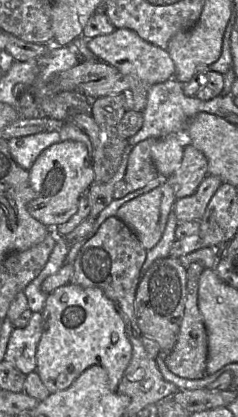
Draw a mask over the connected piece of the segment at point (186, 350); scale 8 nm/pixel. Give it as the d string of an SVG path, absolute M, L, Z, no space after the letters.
M192 263L186 269L186 302L184 315L180 324L177 342L173 350L164 356L168 369L175 375L197 380L206 376L208 357L208 339L203 316L198 307L199 278L205 268L199 263Z

